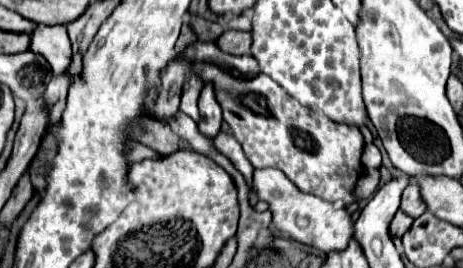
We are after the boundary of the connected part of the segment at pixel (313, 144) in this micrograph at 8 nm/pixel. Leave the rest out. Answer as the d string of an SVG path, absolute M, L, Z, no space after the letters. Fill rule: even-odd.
M196 64L204 82L212 82L216 88L216 100L222 106L224 120L230 124L234 138L240 142L244 154L252 162L254 168L278 168L282 170L302 192L324 196L324 200L342 200L344 204L354 202L352 188L362 174L360 154L364 148L362 134L356 126L336 124L328 120L322 112L314 112L306 106L300 106L296 98L292 98L284 88L280 88L272 78L260 74L252 80L236 80L230 74L218 70L212 64Z

